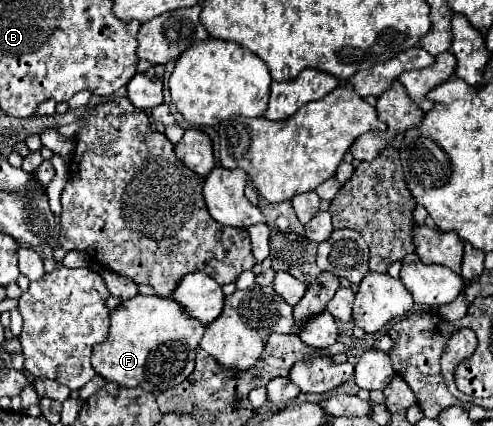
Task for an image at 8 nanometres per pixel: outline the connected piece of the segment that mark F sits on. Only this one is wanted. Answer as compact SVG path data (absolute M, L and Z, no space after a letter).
M135 295L111 311L107 341L95 345L91 363L105 381L161 393L183 383L191 375L203 329L205 327L195 321L195 317L189 317L177 301L159 295Z

